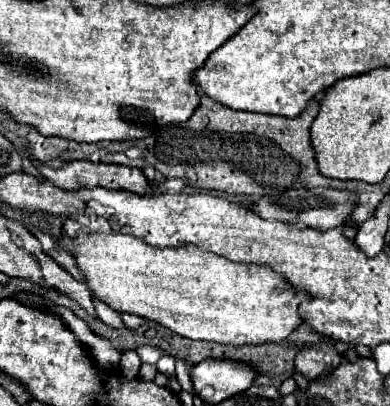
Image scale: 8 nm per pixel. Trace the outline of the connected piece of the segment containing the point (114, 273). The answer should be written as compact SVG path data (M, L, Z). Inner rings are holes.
M79 230L75 240L59 236L59 248L75 256L77 266L83 270L91 292L109 304L113 310L129 312L153 320L173 332L191 340L211 340L219 344L263 344L279 342L299 326L297 308L305 294L293 292L289 284L273 270L263 266L233 264L217 254L209 254L195 246L157 250L133 236L121 234L85 234Z

